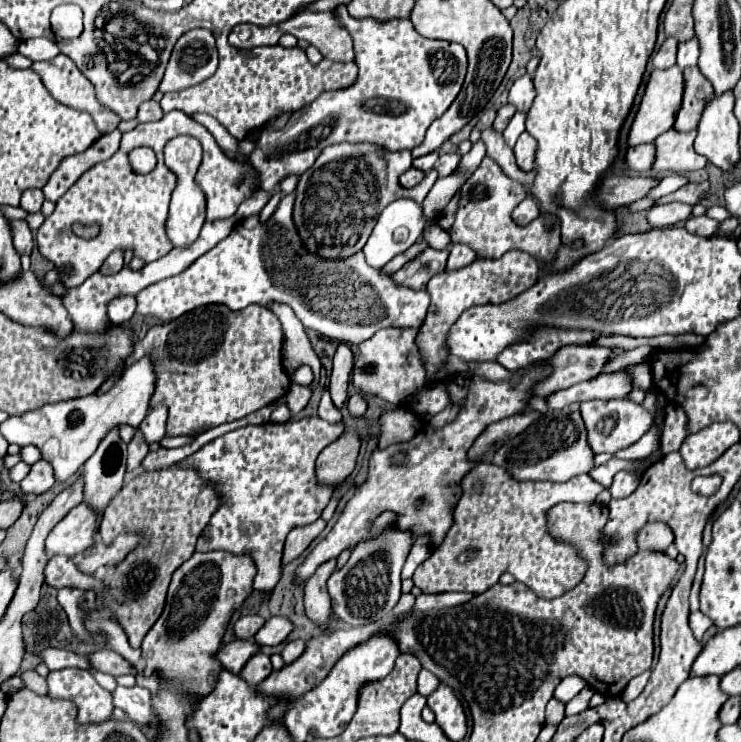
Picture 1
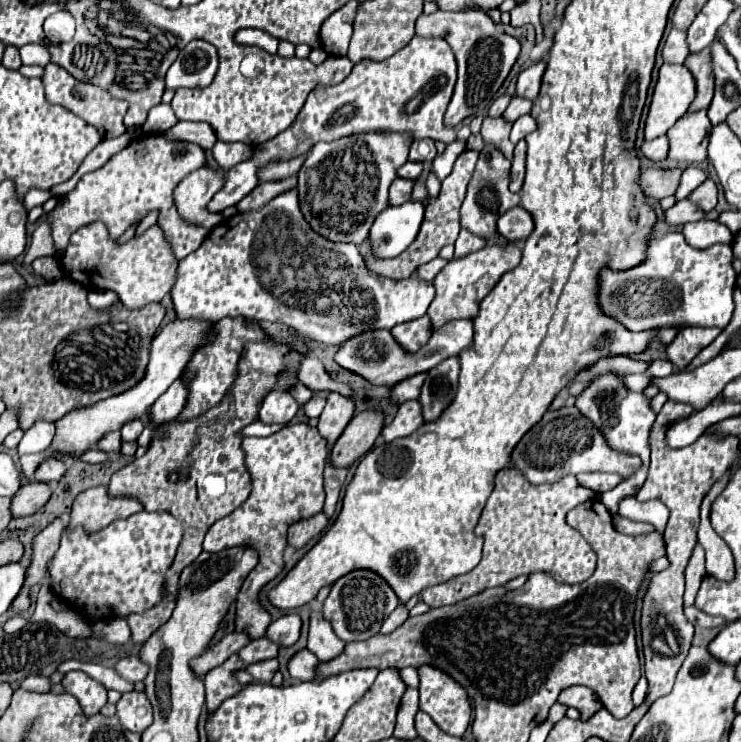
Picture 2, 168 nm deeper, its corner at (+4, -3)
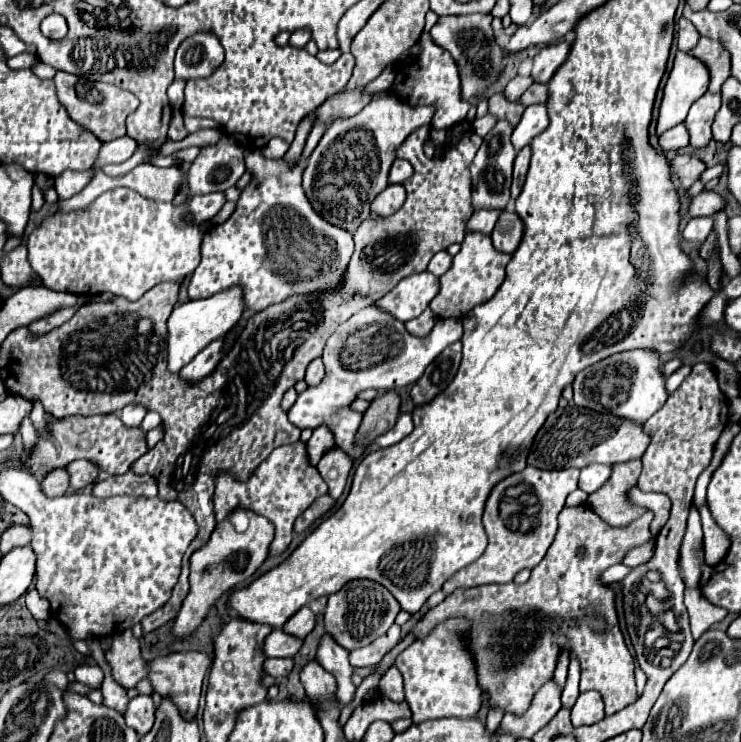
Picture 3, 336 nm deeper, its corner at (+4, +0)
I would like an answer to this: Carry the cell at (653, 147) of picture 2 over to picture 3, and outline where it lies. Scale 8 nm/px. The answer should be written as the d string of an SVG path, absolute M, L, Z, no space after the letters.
M677 124L675 128L663 132L659 136L659 144L661 144L663 150L679 150L679 148L685 148L689 144L687 126L685 124Z

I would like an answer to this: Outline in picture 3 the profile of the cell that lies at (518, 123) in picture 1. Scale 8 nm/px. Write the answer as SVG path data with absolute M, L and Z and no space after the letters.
M533 104L527 106L523 112L521 122L517 124L511 142L515 146L515 150L521 150L523 146L529 146L531 140L541 134L549 124L549 116L547 116L547 106L545 104Z

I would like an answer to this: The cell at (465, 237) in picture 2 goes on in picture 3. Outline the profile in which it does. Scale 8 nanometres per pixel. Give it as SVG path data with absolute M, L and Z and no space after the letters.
M477 210L473 216L471 216L471 220L467 222L467 232L473 232L473 230L477 230L477 232L485 232L485 234L491 234L493 232L493 226L495 226L495 222L497 222L497 218L499 218L499 214L501 214L503 210Z

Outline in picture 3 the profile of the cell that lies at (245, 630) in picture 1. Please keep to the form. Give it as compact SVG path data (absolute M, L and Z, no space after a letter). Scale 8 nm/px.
M173 652L173 654L167 654L167 656L159 656L155 660L149 662L149 680L155 688L157 694L161 694L163 698L169 698L181 712L181 716L191 722L197 714L197 706L199 706L199 696L201 696L201 682L203 682L203 676L207 672L207 666L211 664L211 658L201 654L201 652L187 652L187 654L181 654L181 652Z

